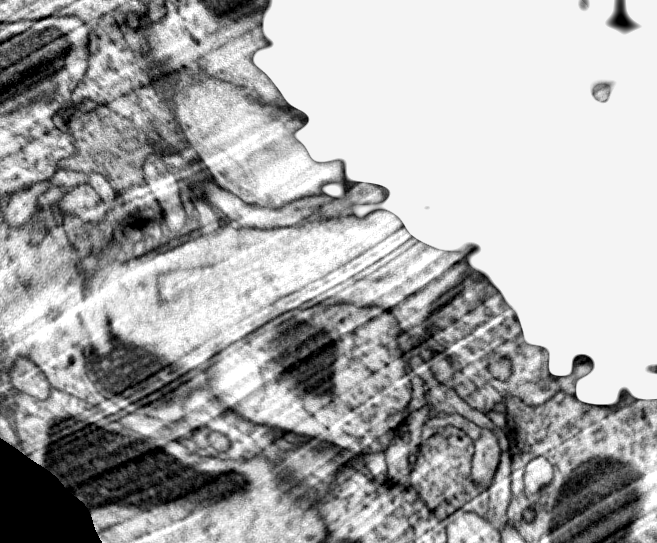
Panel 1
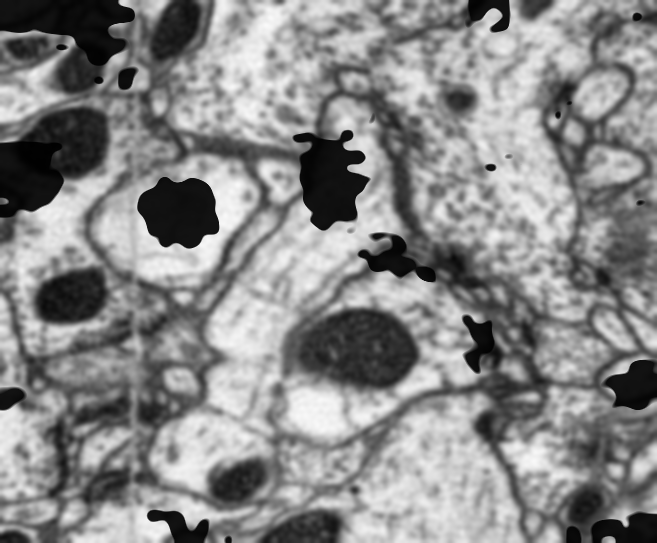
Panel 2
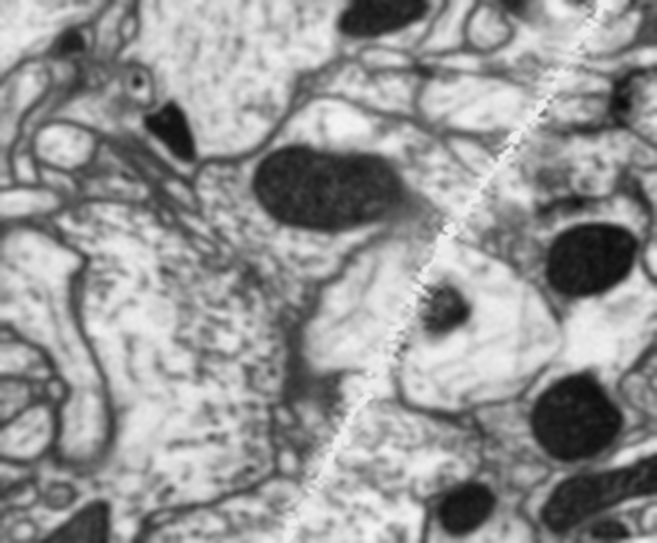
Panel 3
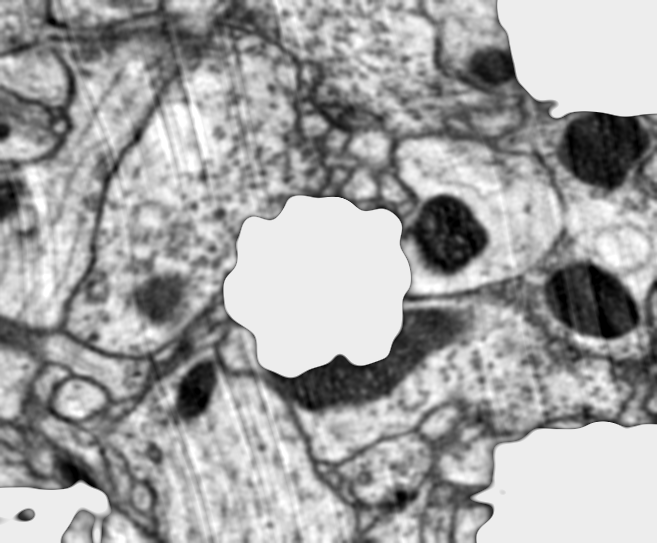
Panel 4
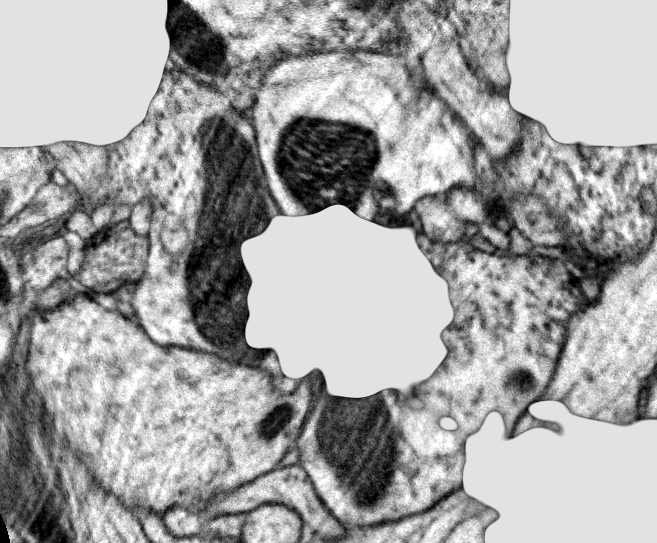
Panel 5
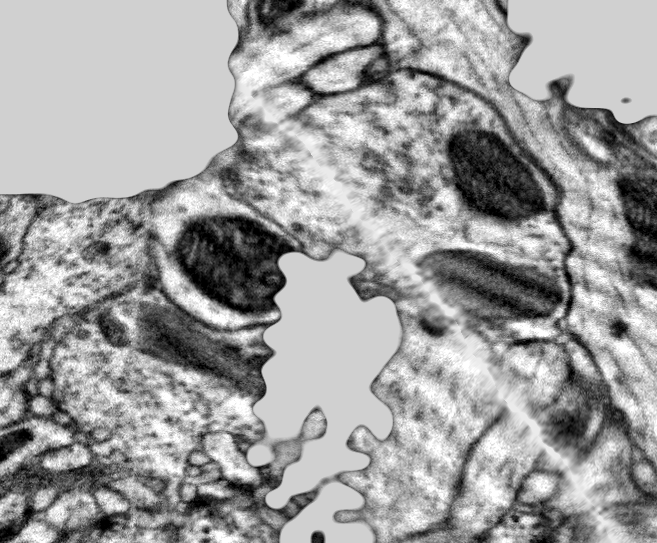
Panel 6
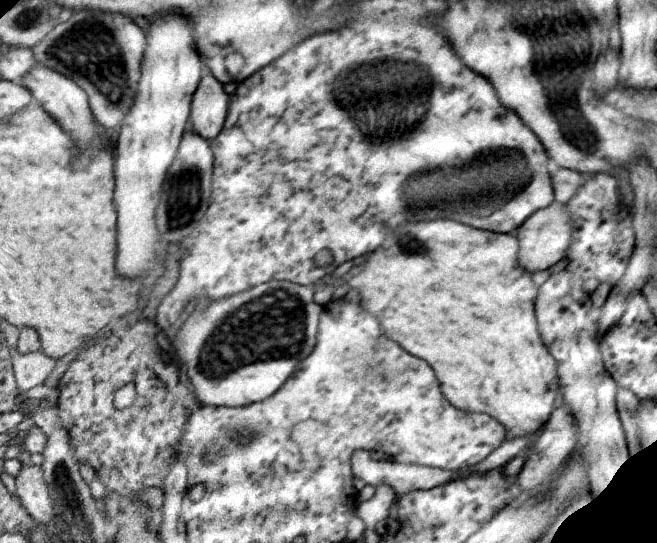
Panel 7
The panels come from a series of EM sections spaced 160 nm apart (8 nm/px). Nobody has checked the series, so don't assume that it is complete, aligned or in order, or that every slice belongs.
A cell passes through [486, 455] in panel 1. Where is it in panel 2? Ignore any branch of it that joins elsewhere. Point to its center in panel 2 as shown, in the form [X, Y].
[609, 323]

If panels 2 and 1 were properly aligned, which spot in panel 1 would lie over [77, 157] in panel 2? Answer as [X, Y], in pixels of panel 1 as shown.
[222, 24]

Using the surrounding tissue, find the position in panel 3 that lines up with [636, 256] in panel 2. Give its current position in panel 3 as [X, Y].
[27, 270]

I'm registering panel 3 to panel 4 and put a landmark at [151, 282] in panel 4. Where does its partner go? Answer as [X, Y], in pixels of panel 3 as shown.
[152, 258]

